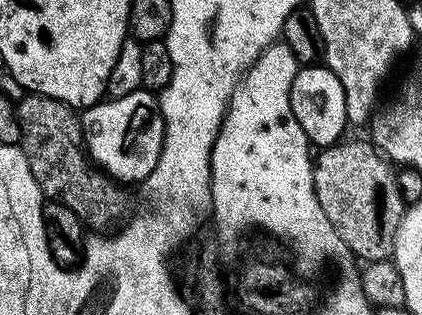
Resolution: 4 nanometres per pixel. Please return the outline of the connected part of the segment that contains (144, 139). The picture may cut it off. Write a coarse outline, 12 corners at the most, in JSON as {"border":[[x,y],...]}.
{"border":[[144,89],[81,113],[90,159],[122,184],[159,160],[163,116]]}

